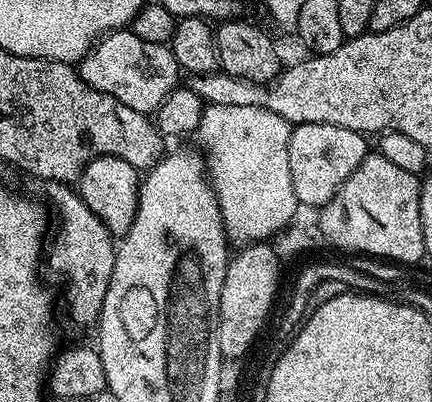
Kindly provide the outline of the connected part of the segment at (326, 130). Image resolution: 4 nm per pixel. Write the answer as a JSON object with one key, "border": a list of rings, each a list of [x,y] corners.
{"border":[[[303,122],[300,126],[293,126],[292,135],[290,136],[290,180],[294,184],[294,196],[297,203],[301,207],[304,206],[316,206],[315,208],[323,208],[334,195],[336,195],[342,188],[342,184],[347,180],[352,173],[358,168],[358,164],[362,164],[362,160],[370,153],[370,146],[368,146],[369,139],[363,134],[354,132],[350,128],[342,128],[341,126],[335,126],[334,124],[314,124],[313,122]]]}

